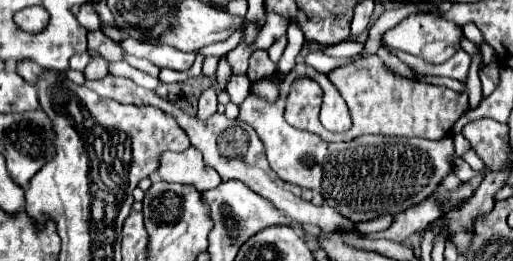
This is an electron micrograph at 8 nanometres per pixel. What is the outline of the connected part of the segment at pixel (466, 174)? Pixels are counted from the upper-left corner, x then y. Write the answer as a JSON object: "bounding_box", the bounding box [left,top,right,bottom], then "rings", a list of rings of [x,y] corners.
{"bounding_box":[455,157,483,181],"rings":[[[457,157],[457,169],[455,169],[455,175],[457,175],[461,181],[471,181],[473,177],[483,175],[483,171],[473,171],[461,157]]]}

